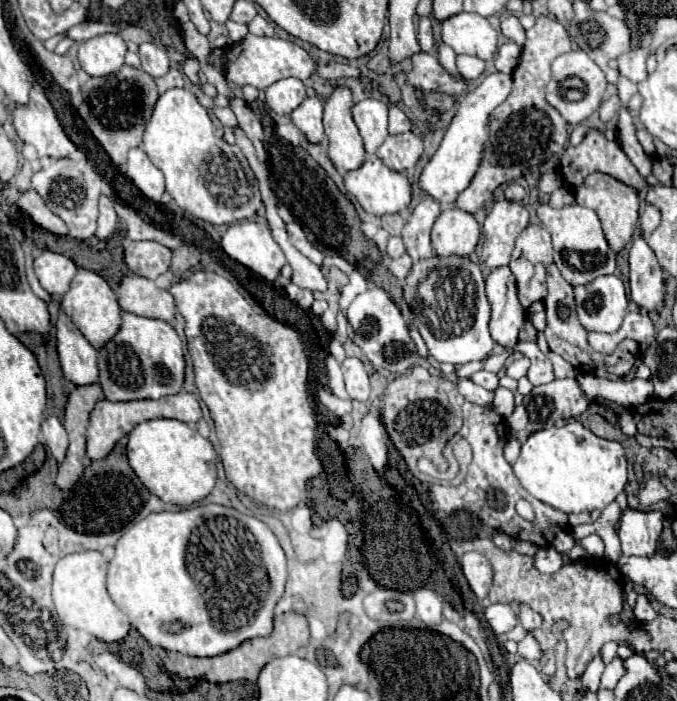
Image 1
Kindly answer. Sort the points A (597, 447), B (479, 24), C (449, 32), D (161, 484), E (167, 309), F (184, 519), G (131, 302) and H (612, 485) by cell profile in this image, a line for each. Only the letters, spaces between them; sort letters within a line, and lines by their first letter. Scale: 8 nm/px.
A H
B C
D
E G
F

